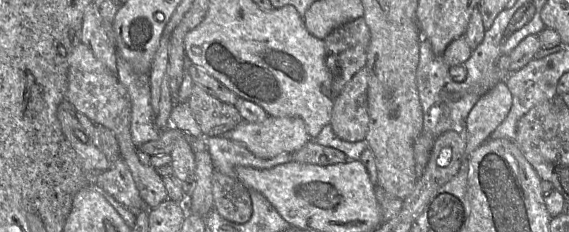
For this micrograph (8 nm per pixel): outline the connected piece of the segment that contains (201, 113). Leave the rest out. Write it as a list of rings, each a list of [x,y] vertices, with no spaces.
[[[194,84],[189,98],[189,106],[191,108],[194,119],[202,130],[202,137],[205,136],[222,136],[225,132],[234,129],[243,119],[234,105],[230,105],[219,101],[213,96],[206,93],[200,86]]]

